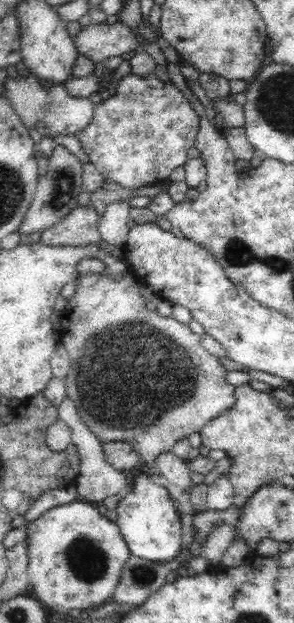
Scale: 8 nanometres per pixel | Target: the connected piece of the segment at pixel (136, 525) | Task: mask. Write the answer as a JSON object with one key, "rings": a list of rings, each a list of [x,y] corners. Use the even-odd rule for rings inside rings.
{"rings":[[[142,472],[134,478],[132,488],[120,496],[116,514],[118,514],[118,528],[122,538],[130,548],[130,556],[138,556],[148,562],[172,562],[184,546],[184,526],[182,514],[178,510],[176,500],[170,498],[170,490],[158,486],[148,472]]]}

